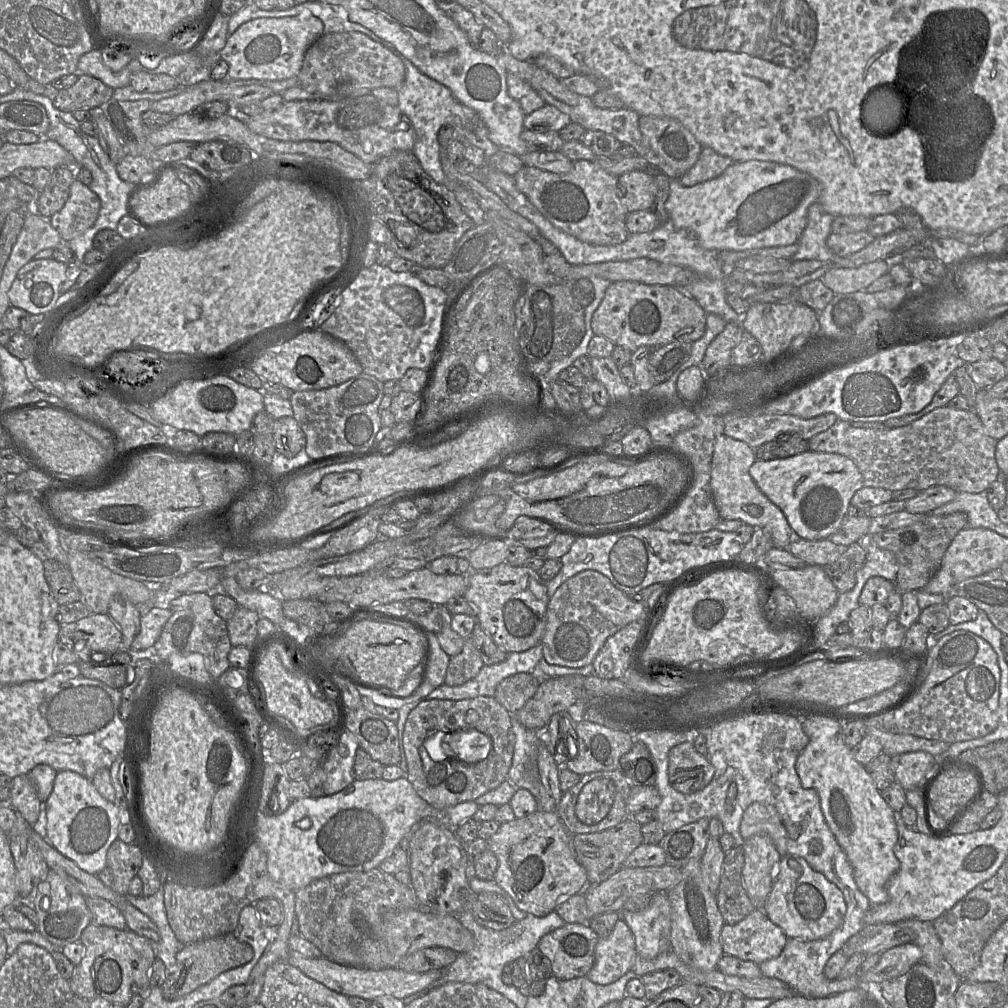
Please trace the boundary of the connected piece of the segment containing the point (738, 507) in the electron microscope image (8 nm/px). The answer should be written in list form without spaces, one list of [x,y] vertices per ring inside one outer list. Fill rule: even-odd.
[[[726,434],[718,436],[715,440],[711,461],[710,485],[713,501],[721,520],[740,520],[744,524],[751,525],[754,528],[761,528],[770,533],[774,542],[774,547],[788,548],[791,542],[798,542],[802,538],[792,530],[781,509],[757,487],[756,483],[750,476],[749,469],[756,460],[754,449],[744,441],[734,439]]]

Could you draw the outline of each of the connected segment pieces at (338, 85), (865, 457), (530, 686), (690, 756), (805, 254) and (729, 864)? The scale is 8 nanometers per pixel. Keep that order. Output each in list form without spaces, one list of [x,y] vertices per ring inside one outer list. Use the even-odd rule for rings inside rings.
[[[359,32],[323,34],[306,51],[298,85],[313,95],[357,97],[378,87],[398,89],[405,78],[403,60],[387,47]]]
[[[939,407],[906,426],[889,430],[854,427],[838,418],[829,429],[808,442],[809,450],[850,458],[858,467],[864,486],[892,492],[904,489],[922,491],[944,485],[956,492],[980,493],[986,491],[1000,474],[995,458],[997,440],[986,433],[971,408]]]
[[[516,673],[503,679],[494,698],[510,713],[516,713],[536,693],[539,680],[532,673]]]
[[[684,742],[669,751],[667,773],[674,790],[692,794],[711,782],[715,768],[707,757],[696,751],[691,742]]]
[[[820,202],[813,203],[808,209],[807,225],[797,241],[799,249],[790,260],[828,261],[836,256],[827,245],[834,218],[824,211]]]
[[[742,846],[725,853],[716,900],[725,923],[730,925],[737,924],[756,909],[743,885],[744,862]]]

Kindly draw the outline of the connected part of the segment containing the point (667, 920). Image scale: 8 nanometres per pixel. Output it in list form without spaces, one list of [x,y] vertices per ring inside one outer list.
[[[656,893],[649,906],[641,912],[623,912],[621,918],[633,933],[637,954],[645,960],[652,960],[659,954],[672,949],[671,905],[666,893]]]

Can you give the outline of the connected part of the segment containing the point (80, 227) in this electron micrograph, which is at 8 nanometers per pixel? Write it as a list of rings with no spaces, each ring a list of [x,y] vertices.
[[[75,179],[65,205],[49,218],[49,222],[59,232],[62,240],[70,241],[94,225],[100,207],[97,194]]]

